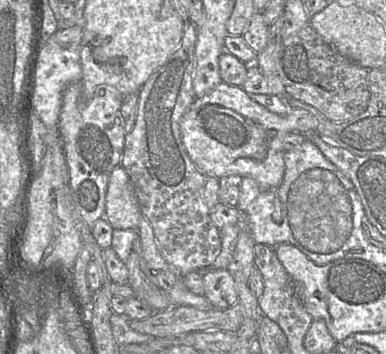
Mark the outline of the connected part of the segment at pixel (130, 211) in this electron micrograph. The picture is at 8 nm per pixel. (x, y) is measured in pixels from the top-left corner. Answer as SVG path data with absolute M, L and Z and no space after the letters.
M118 166L109 178L104 218L113 229L138 229L141 212L126 170Z

